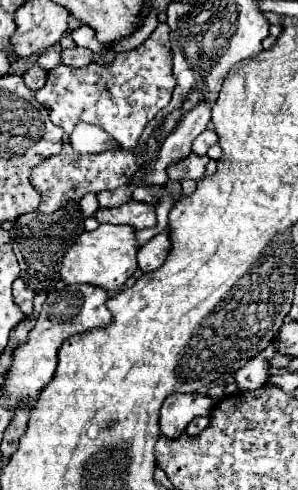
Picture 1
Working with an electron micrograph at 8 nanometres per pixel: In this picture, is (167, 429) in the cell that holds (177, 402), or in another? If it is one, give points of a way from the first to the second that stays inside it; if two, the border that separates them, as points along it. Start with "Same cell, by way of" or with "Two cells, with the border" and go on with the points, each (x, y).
Same cell, by way of (169, 416)

